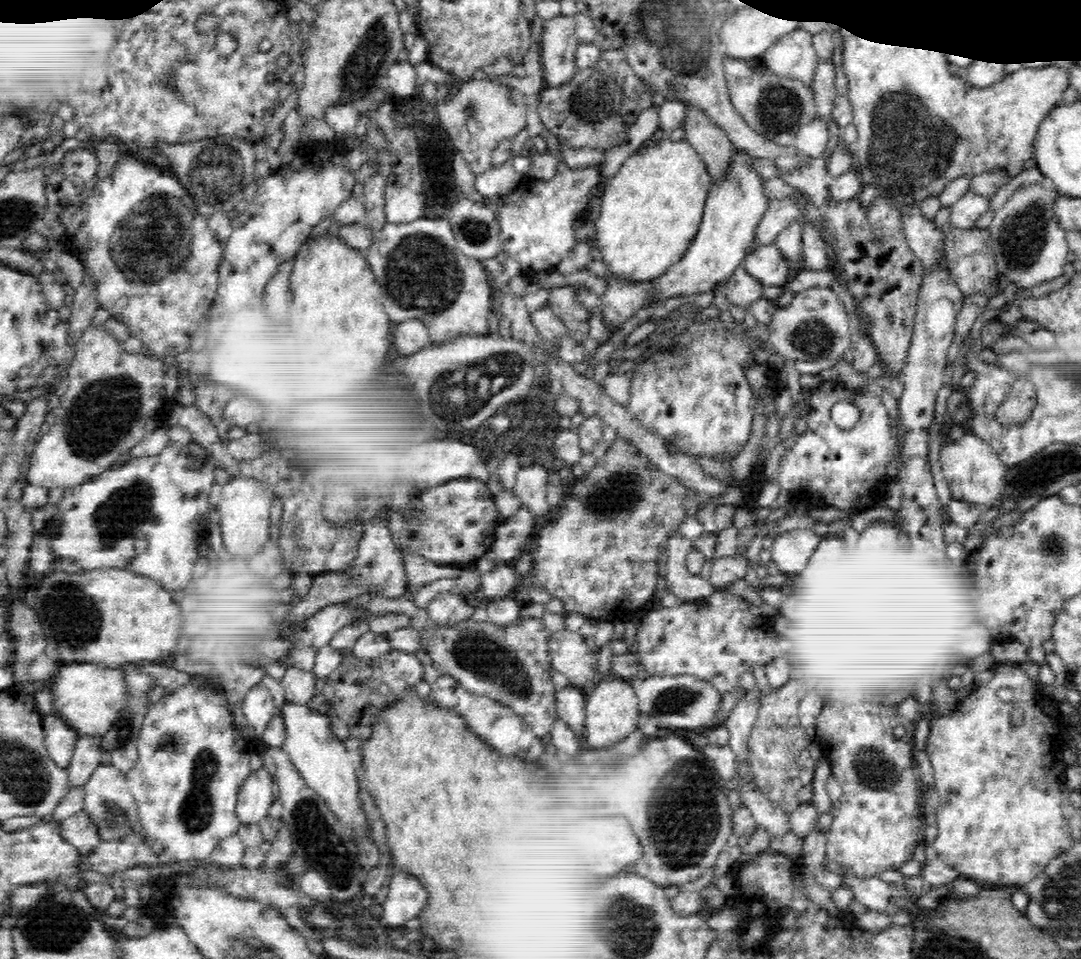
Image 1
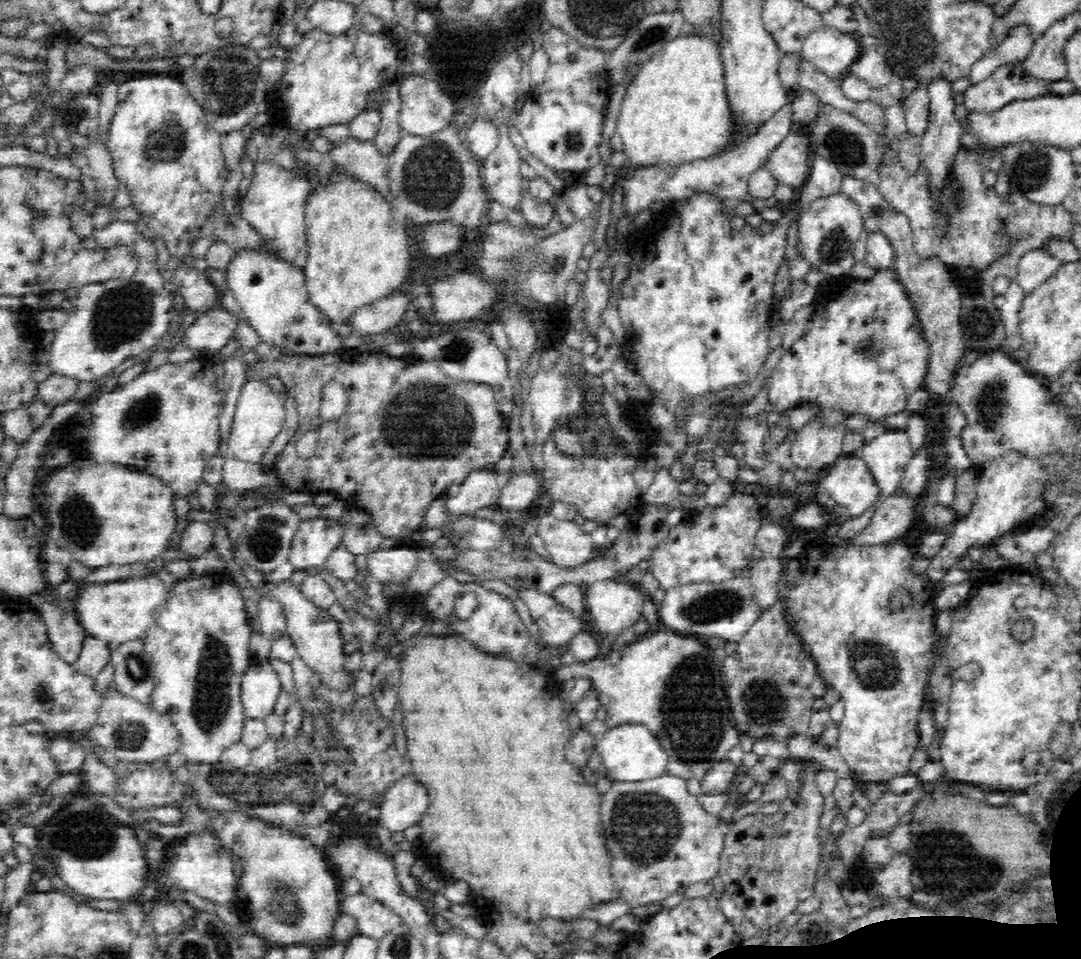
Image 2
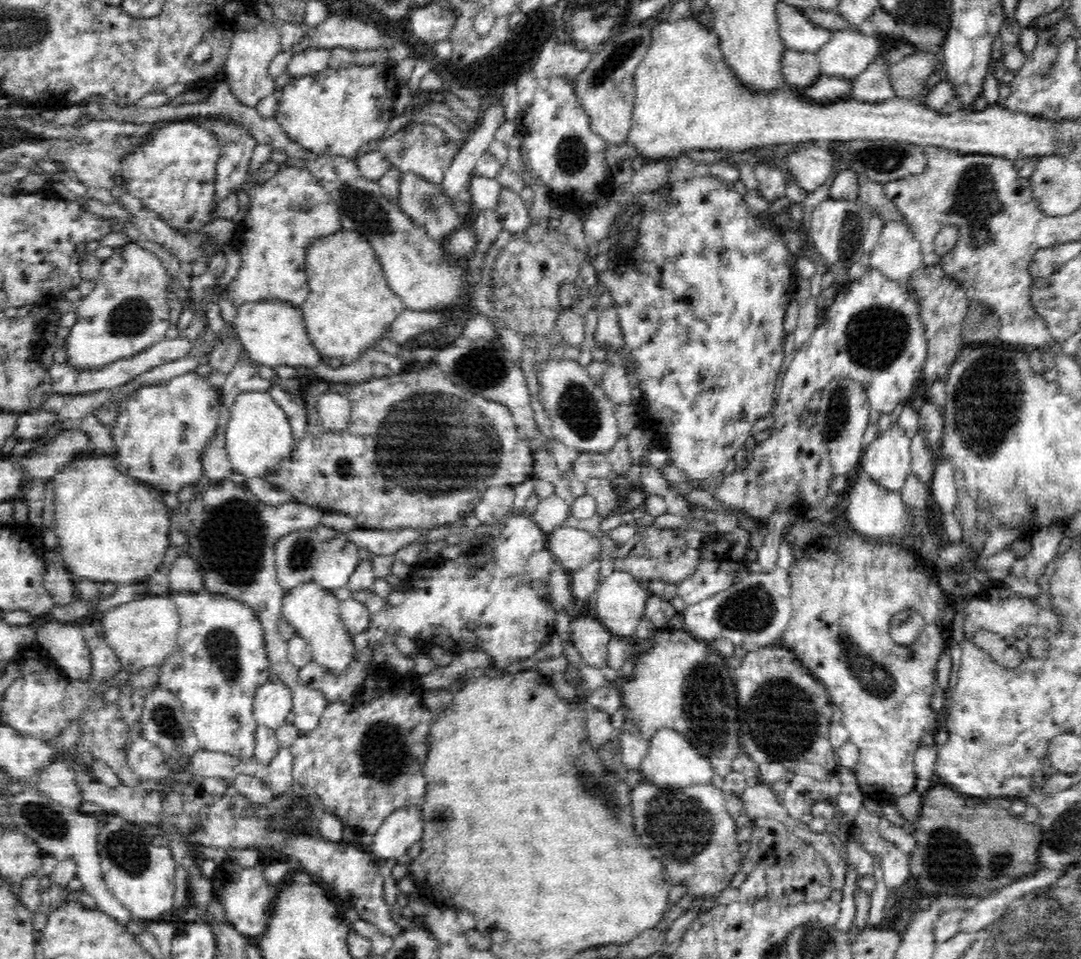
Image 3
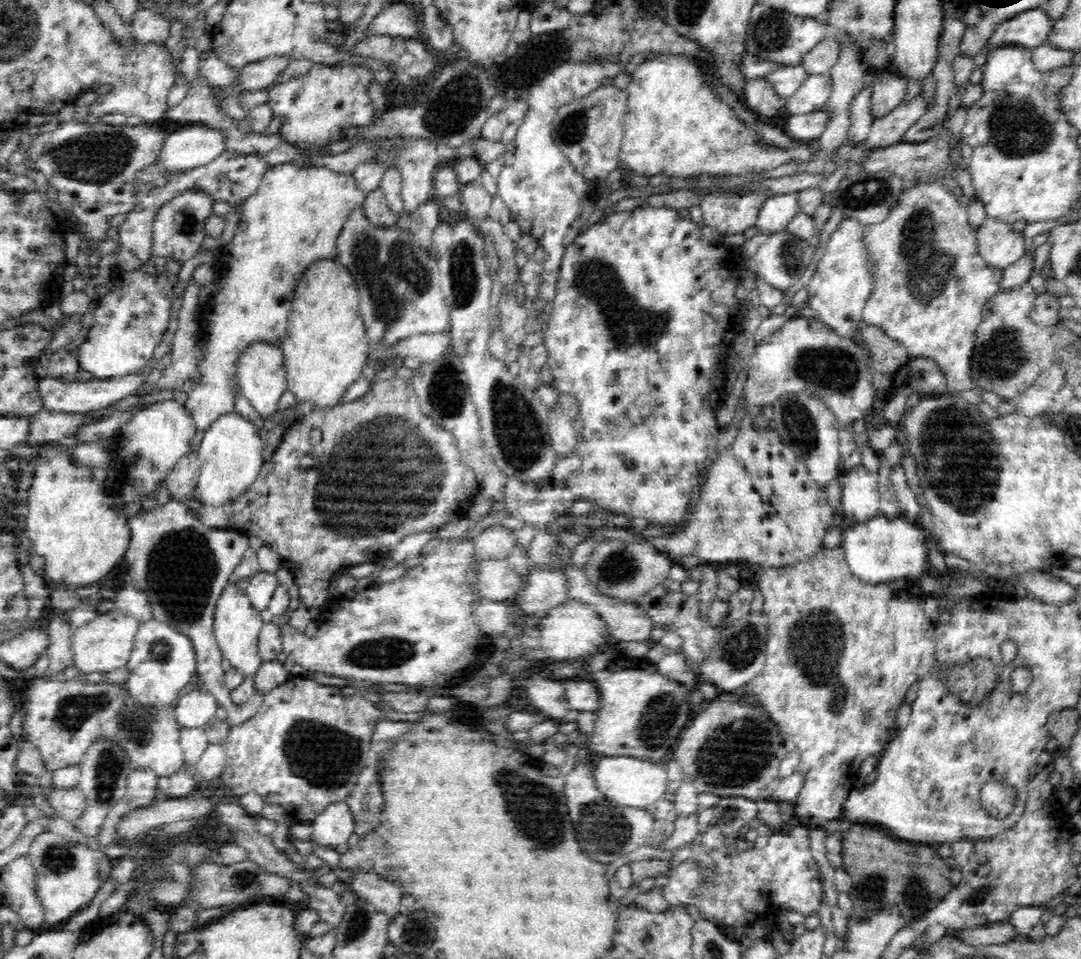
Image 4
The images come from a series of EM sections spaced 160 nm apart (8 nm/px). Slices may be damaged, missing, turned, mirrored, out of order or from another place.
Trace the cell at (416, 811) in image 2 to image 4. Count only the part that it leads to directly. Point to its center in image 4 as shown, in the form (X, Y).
(333, 825)

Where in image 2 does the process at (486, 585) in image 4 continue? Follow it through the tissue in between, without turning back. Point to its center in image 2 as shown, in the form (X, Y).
(566, 544)

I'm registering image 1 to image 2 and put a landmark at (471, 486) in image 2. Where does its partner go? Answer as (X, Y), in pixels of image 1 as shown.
(461, 579)

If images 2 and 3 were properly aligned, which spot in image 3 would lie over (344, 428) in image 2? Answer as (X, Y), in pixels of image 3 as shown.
(353, 446)

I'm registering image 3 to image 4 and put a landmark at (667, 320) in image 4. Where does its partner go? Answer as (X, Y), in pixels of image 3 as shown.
(729, 296)

